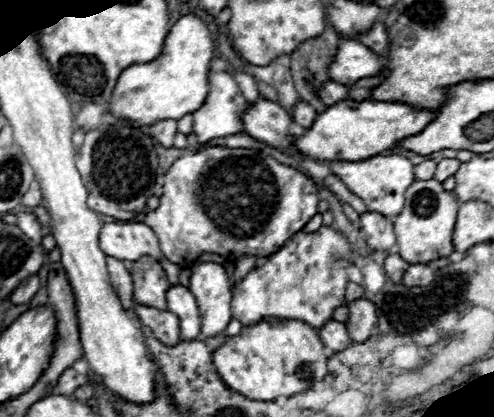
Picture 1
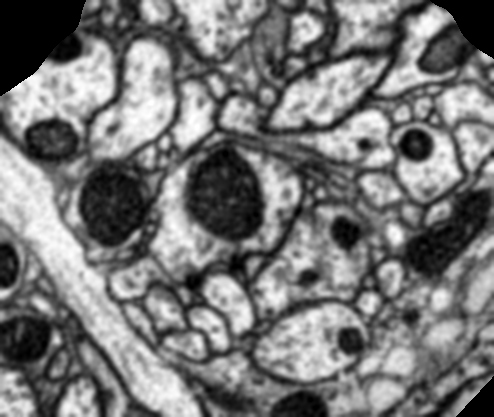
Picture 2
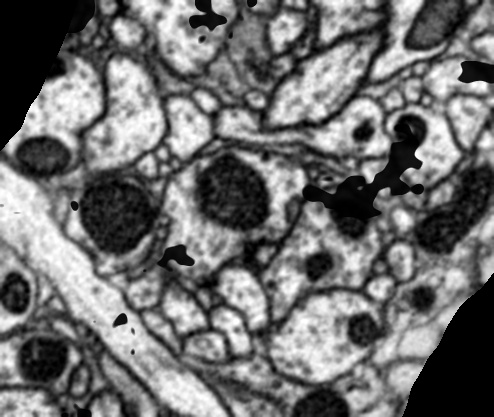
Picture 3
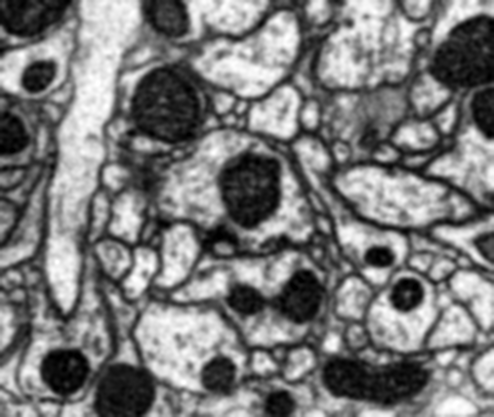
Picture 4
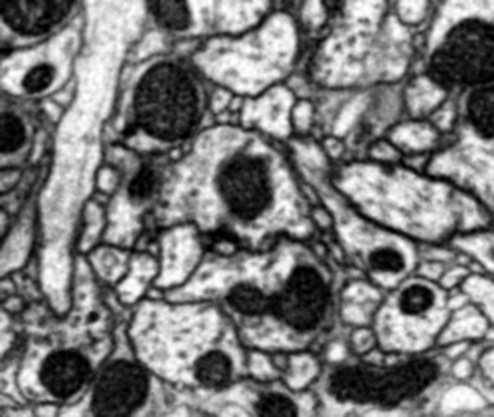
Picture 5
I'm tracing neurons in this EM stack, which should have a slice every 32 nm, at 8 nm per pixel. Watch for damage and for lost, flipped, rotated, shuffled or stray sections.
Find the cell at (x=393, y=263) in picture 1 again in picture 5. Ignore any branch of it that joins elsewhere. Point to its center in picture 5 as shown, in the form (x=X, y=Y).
(x=362, y=337)

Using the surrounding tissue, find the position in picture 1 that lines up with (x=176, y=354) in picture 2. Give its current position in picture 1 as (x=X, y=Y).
(x=145, y=327)

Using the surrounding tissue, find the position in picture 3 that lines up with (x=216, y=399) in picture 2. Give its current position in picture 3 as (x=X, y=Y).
(x=241, y=403)

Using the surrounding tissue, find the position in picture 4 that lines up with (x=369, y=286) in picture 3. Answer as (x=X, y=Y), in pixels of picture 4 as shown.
(x=258, y=353)

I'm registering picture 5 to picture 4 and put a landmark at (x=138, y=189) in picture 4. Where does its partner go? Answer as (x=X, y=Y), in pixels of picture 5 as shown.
(x=133, y=193)

